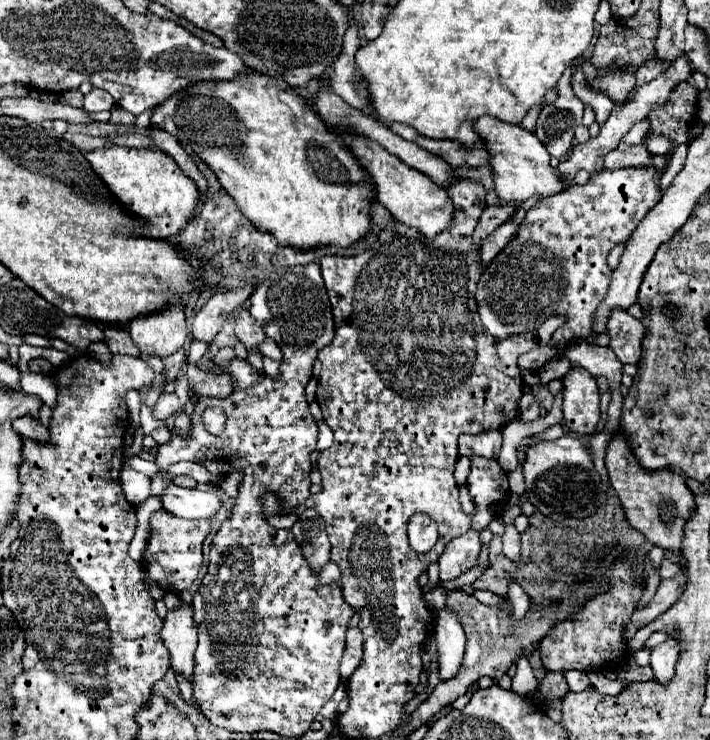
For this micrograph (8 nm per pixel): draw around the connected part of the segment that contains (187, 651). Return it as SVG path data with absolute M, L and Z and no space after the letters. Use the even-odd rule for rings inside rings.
M180 605L176 611L168 611L160 635L170 651L170 667L192 683L196 651L196 625L192 619L192 607Z

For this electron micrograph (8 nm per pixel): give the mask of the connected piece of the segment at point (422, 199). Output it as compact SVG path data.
M342 133L342 137L344 137L344 143L348 145L348 149L354 149L354 155L358 155L360 163L372 175L372 183L376 183L374 185L376 201L382 203L394 215L396 221L418 229L426 237L436 237L438 233L442 233L444 229L450 227L450 221L454 221L454 217L452 217L454 203L450 203L448 191L444 187L438 187L424 173L406 165L404 161L400 161L398 157L388 153L382 145L366 139L366 137L350 135L350 133Z

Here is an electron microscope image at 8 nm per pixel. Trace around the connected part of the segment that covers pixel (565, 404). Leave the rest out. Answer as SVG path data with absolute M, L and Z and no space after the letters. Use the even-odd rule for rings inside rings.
M572 367L562 379L562 409L568 427L582 435L592 435L600 419L600 393L596 379L584 367Z

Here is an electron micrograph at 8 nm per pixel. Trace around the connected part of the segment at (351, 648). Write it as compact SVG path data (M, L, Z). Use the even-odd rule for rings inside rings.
M350 627L346 633L346 651L340 663L342 679L348 679L358 665L362 663L362 631L358 627Z

